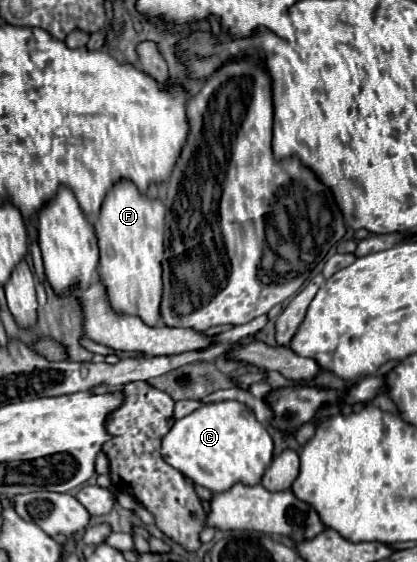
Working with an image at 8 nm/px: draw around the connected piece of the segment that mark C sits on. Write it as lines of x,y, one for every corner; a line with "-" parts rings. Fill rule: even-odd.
221,401
207,403
191,415
177,419
163,439
161,455
195,485
223,493
235,483
257,485
261,481
273,459
273,439
245,403

